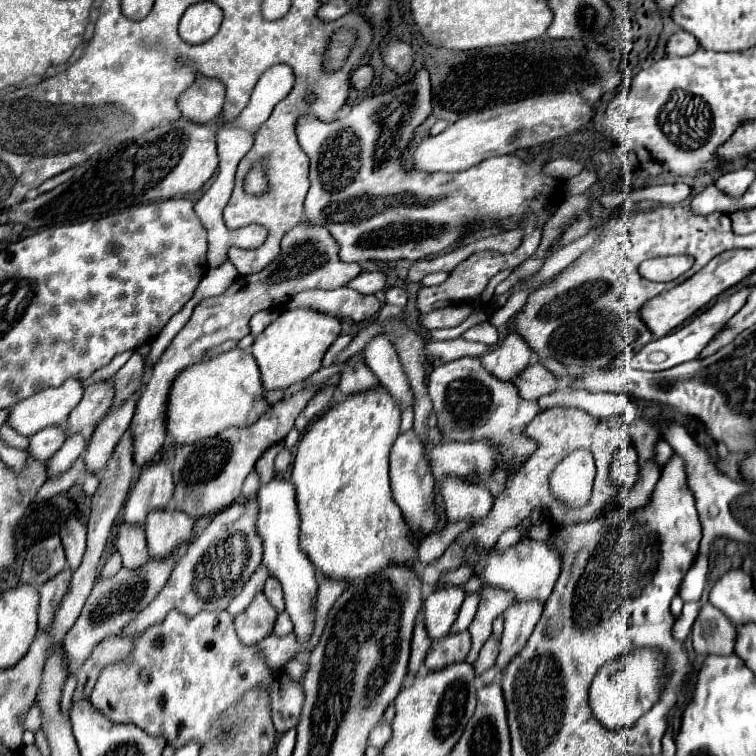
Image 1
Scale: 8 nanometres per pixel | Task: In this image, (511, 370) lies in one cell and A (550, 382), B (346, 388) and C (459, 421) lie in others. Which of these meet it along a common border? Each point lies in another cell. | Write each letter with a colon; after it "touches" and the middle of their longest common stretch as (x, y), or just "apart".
A: touches (520, 371)
B: apart
C: touches (492, 373)

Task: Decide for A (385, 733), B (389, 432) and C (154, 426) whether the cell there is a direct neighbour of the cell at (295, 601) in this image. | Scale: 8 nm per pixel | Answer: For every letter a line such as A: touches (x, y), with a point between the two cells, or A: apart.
A: apart
B: touches (299, 527)
C: apart

